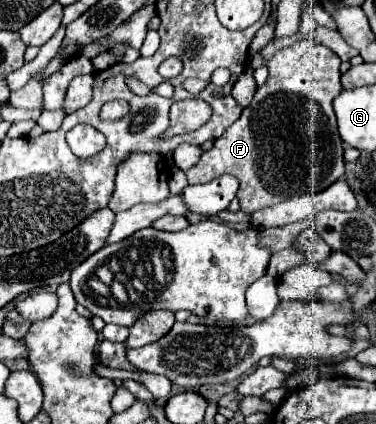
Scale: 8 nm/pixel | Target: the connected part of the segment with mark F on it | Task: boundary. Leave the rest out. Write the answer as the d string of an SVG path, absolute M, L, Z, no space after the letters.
M314 37L302 39L292 47L280 49L268 63L270 75L262 87L258 87L252 103L242 111L240 119L232 123L222 137L218 137L212 149L202 153L196 167L186 171L188 183L208 183L222 173L230 173L240 181L240 207L246 213L266 209L278 201L292 199L298 193L318 193L330 187L344 175L344 147L338 135L336 117L332 111L334 97L340 95L340 59L334 51L320 45Z

